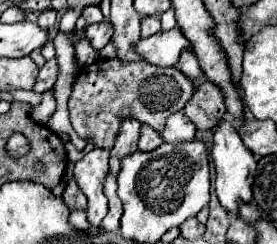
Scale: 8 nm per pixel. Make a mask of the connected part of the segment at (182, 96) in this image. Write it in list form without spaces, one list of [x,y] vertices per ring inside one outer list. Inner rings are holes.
[[[74,33],[72,43],[78,57],[78,65],[80,67],[88,65],[88,67],[84,67],[78,73],[72,85],[72,95],[68,101],[70,121],[78,137],[84,139],[86,143],[92,143],[94,147],[110,151],[114,147],[114,139],[120,131],[122,121],[128,117],[138,119],[140,123],[150,125],[154,131],[162,133],[166,119],[172,113],[182,111],[182,107],[194,93],[196,85],[188,81],[188,77],[176,67],[158,67],[158,65],[148,65],[146,61],[126,63],[122,59],[96,61],[98,51],[94,51],[94,47],[82,33]]]

